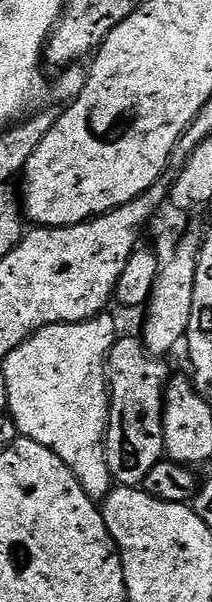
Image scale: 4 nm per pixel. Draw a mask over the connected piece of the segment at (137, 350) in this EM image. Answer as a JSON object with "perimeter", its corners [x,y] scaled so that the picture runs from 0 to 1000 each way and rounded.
{"perimeter":[[[552,560],[509,588],[509,640],[519,666],[509,669],[509,719],[491,731],[491,751],[509,756],[509,776],[533,796],[575,807],[656,809],[679,792],[778,759],[774,751],[774,645],[802,633],[783,600],[703,586],[656,560]]]}

